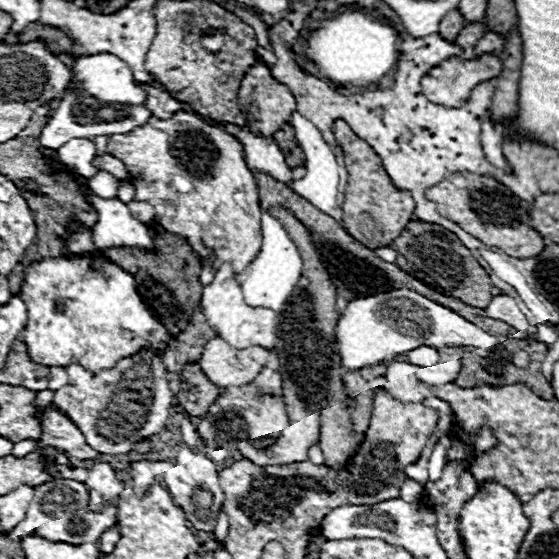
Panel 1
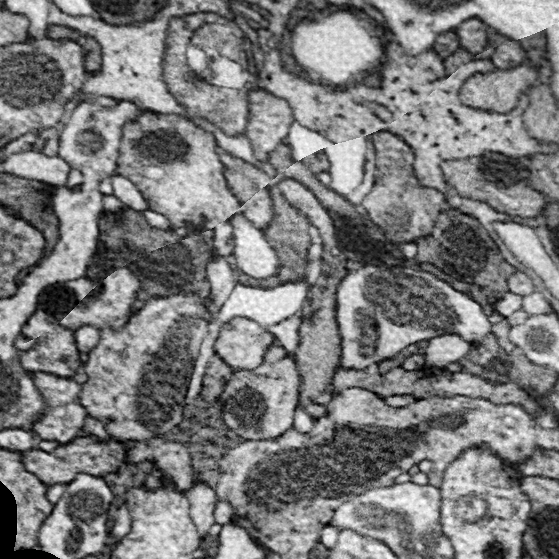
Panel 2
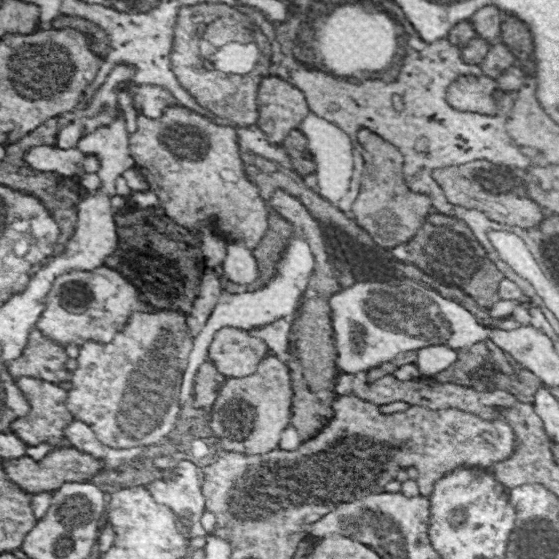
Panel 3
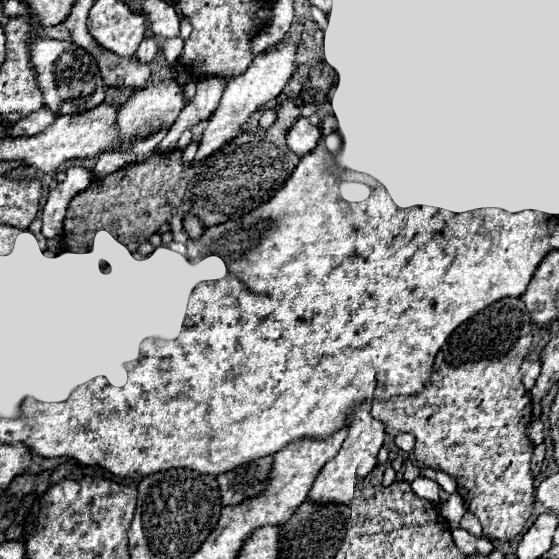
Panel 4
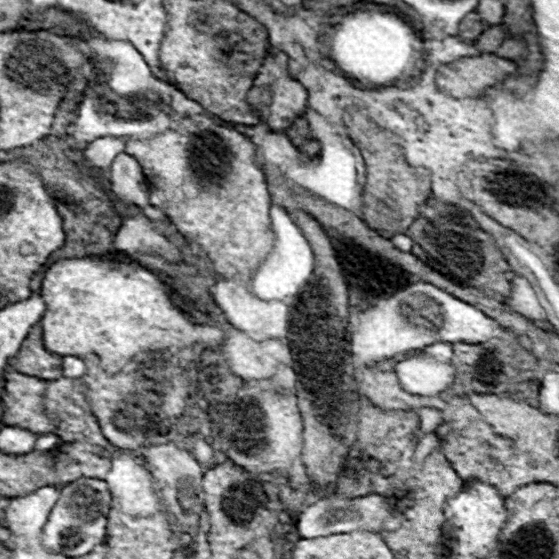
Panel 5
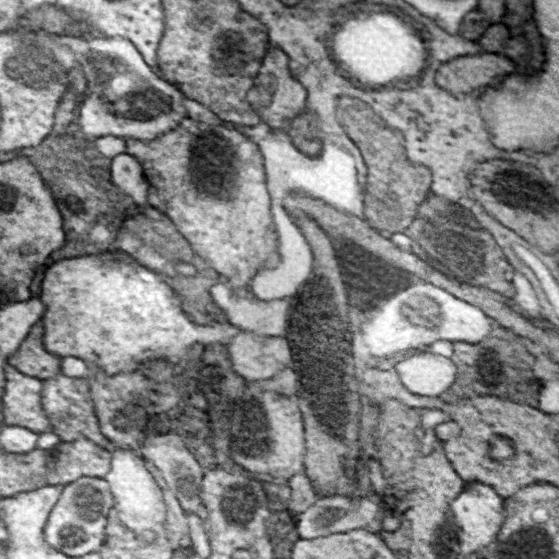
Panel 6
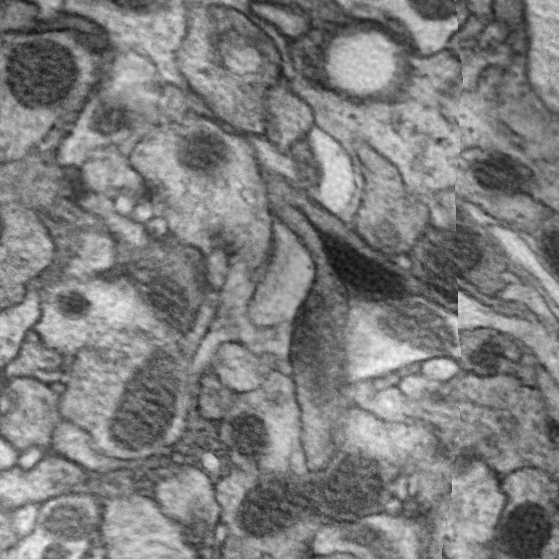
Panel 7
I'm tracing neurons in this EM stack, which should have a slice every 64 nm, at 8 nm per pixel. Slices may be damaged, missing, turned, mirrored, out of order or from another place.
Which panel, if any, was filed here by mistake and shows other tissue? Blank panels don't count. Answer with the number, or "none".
4

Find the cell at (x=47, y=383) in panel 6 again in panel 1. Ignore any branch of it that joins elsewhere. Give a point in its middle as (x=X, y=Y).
(x=59, y=431)

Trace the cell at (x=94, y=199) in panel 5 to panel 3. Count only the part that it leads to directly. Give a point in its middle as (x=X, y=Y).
(x=55, y=191)

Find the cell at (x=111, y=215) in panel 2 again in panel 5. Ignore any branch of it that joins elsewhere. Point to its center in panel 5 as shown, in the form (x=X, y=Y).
(x=190, y=286)

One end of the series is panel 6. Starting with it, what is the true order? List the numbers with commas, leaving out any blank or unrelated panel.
6, 5, 1, 7, 3, 2

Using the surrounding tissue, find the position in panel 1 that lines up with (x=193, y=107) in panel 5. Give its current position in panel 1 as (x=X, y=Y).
(x=181, y=107)

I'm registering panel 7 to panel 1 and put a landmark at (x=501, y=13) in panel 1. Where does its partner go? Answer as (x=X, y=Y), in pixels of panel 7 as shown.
(x=509, y=0)

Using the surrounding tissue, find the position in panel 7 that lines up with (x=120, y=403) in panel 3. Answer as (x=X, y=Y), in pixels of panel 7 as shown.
(x=117, y=411)

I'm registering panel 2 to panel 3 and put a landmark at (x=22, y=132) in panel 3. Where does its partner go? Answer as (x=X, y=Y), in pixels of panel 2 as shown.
(x=9, y=140)

